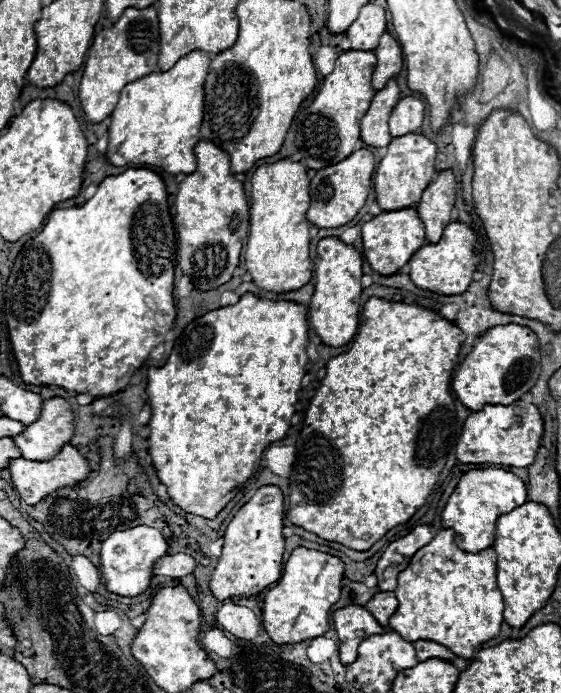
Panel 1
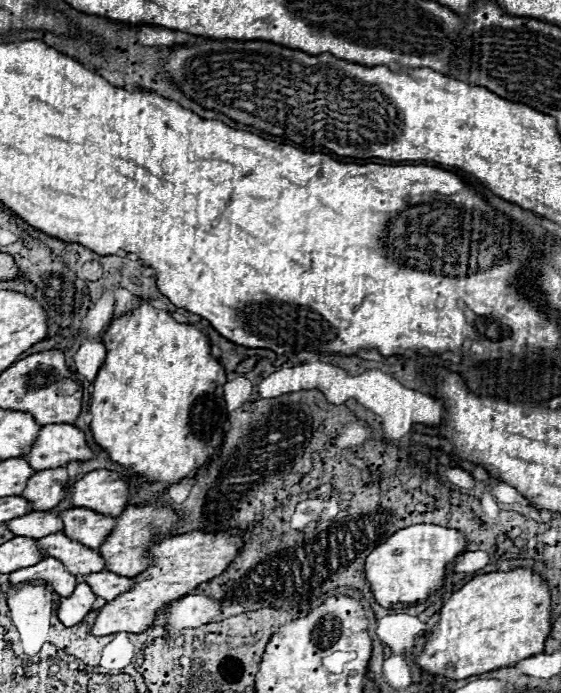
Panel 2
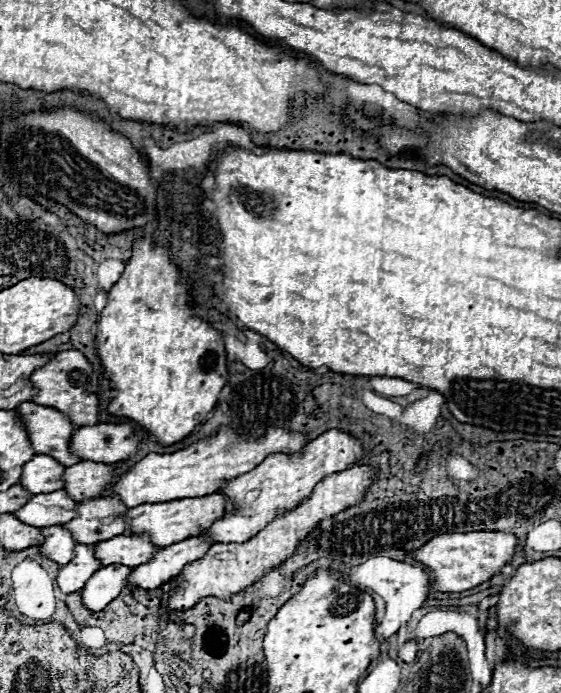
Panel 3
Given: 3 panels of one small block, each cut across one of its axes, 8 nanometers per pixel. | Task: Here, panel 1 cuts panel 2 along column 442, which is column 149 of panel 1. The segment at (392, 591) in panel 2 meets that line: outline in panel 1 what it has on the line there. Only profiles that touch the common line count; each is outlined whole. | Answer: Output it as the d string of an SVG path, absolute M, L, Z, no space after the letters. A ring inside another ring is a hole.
M136 526L130 530L114 532L102 544L102 550L100 550L100 572L106 588L120 596L138 596L150 586L154 562L162 558L166 550L168 550L168 542L156 528Z

